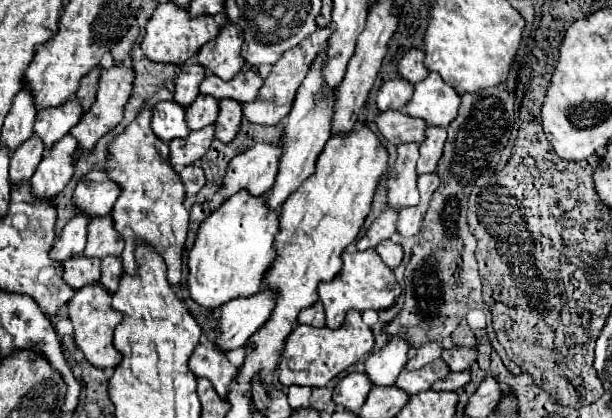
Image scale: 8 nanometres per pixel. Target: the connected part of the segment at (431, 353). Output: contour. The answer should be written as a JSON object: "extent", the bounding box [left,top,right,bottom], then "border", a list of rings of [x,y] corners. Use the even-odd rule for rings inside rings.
{"extent":[406,343,442,371],"border":[[[426,343],[426,345],[418,347],[416,353],[408,359],[406,369],[408,369],[408,371],[412,371],[412,369],[420,369],[420,367],[424,367],[426,363],[432,363],[434,359],[438,359],[440,353],[442,353],[442,347],[440,347],[438,343]]]}

